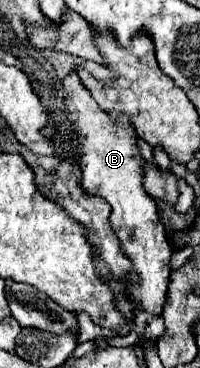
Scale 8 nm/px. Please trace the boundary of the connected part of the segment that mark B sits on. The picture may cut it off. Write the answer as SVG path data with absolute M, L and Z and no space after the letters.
M76 73L62 79L64 87L64 101L66 111L70 113L70 121L78 125L78 137L80 137L80 167L82 167L82 189L88 195L102 197L110 207L110 223L112 229L120 241L122 251L130 257L134 271L132 279L138 279L138 285L132 285L132 297L154 315L162 313L164 301L166 301L166 287L170 277L170 255L172 247L166 239L166 229L160 221L158 207L154 199L148 197L148 193L142 187L144 181L144 159L138 151L138 135L134 133L134 127L130 121L122 115L116 121L112 121L92 99L90 91L82 85L80 77Z

